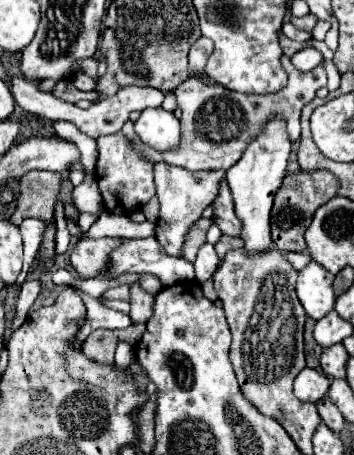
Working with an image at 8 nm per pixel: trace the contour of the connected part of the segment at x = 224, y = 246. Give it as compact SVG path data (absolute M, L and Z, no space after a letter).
M222 236L222 240L214 246L216 248L216 252L218 252L218 256L220 258L224 258L226 256L226 252L230 252L230 250L236 250L236 248L242 248L244 246L244 242L240 240L240 238L230 238L230 236Z

